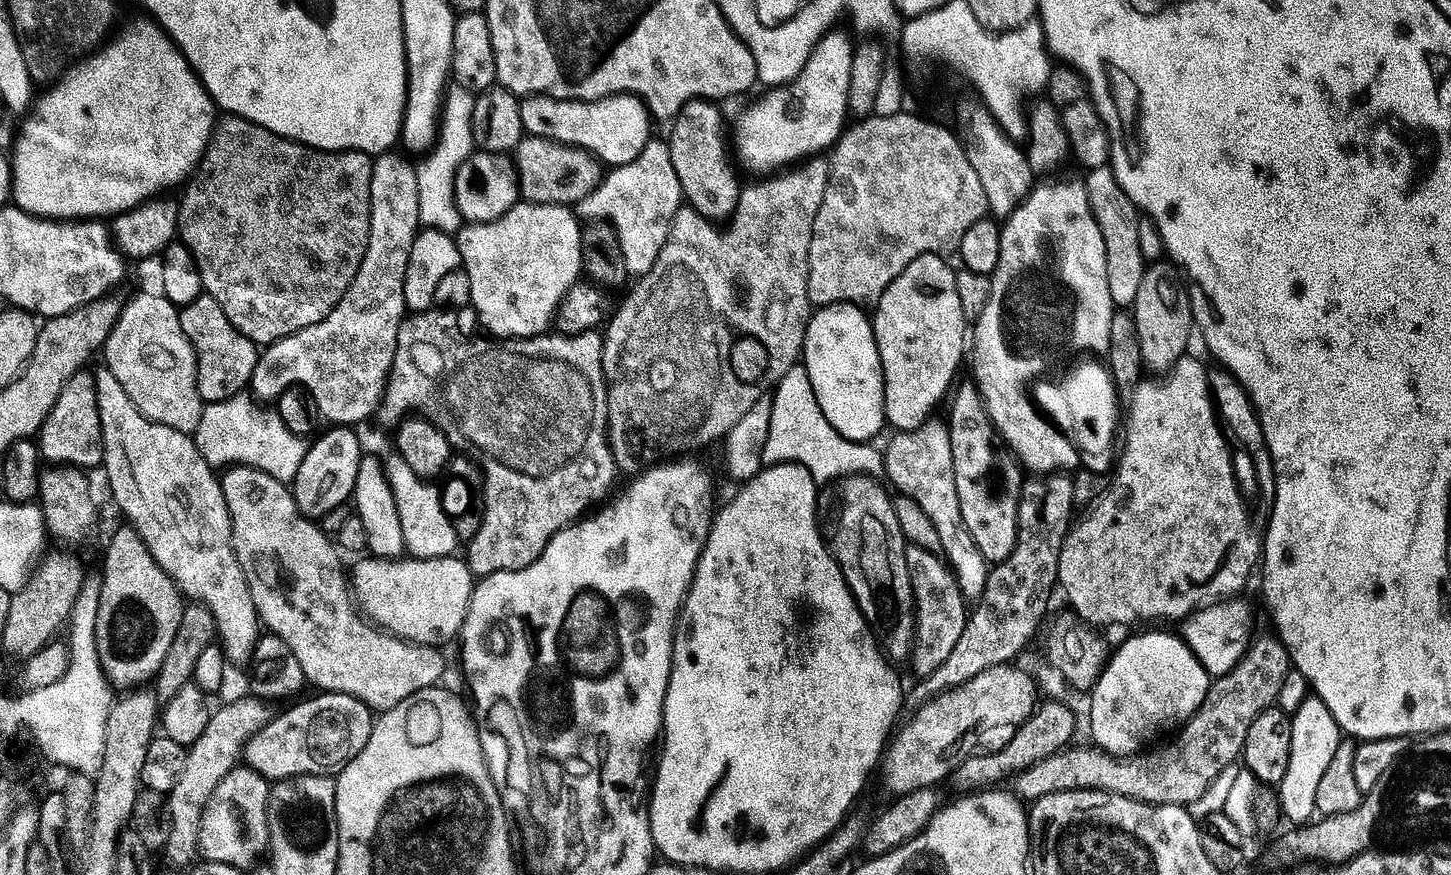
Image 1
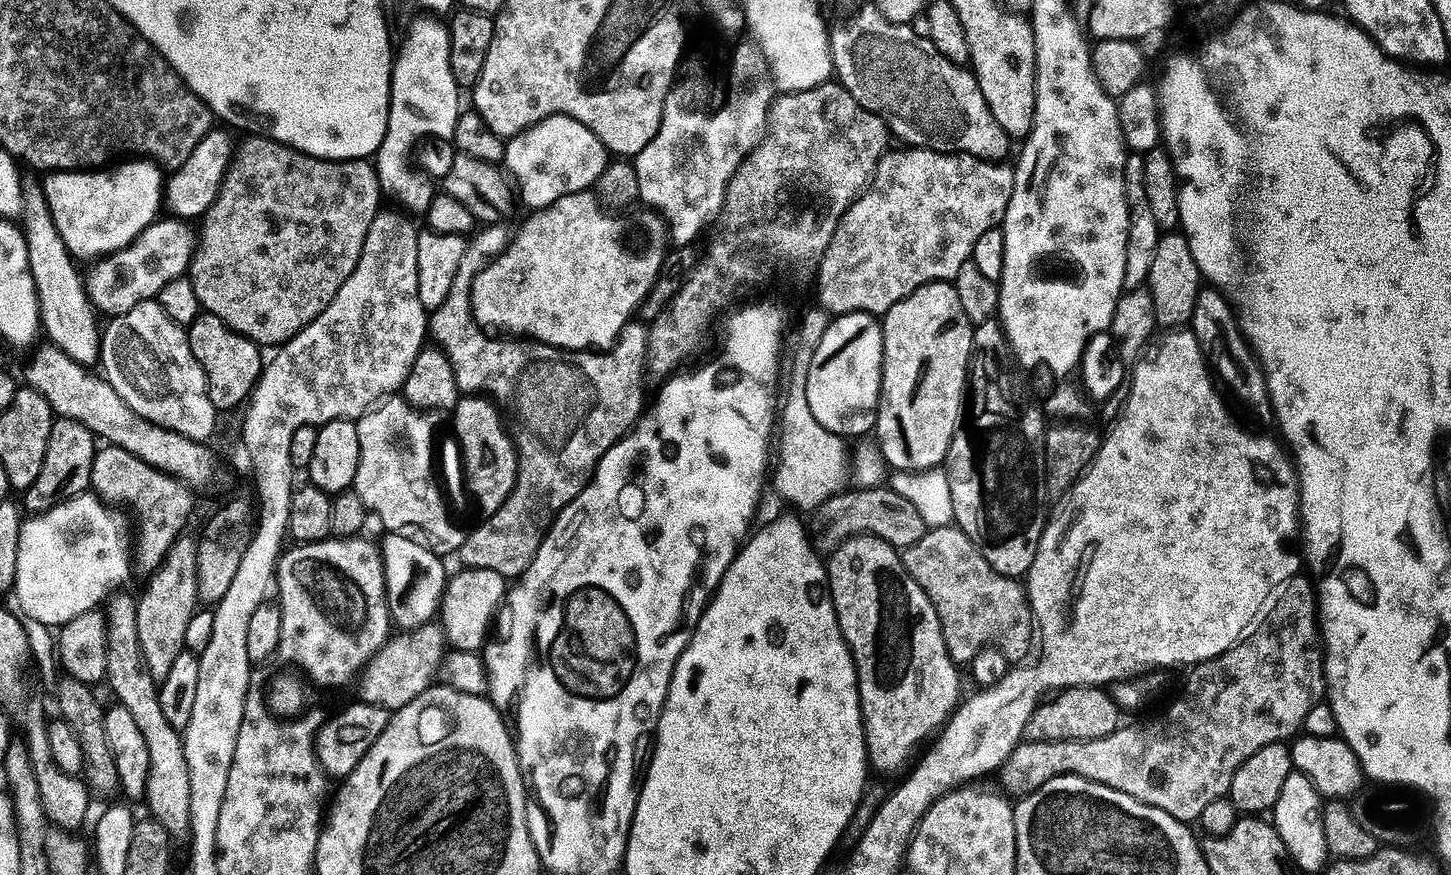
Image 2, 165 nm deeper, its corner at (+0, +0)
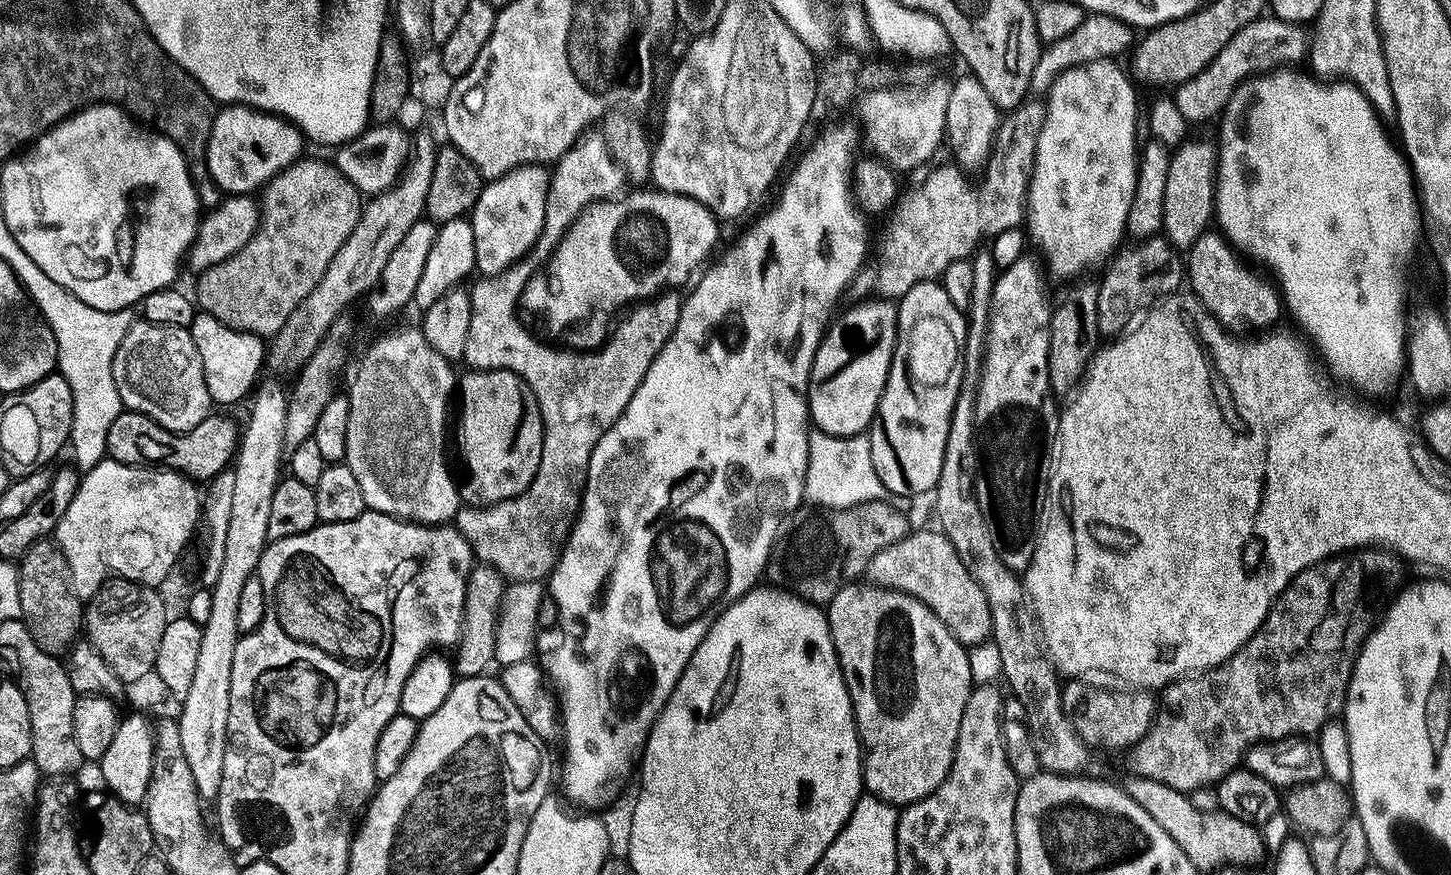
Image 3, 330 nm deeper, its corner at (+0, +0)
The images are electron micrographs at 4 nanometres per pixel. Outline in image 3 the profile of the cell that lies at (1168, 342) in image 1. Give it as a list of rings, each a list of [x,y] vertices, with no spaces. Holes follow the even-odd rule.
[[[1192,138],[1175,149],[1171,157],[1163,235],[1177,253],[1187,254],[1192,251],[1194,242],[1198,242],[1198,238],[1202,238],[1214,224],[1218,148],[1208,140]]]

